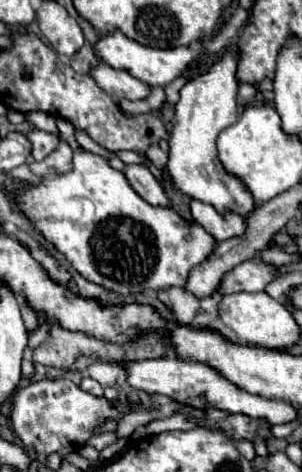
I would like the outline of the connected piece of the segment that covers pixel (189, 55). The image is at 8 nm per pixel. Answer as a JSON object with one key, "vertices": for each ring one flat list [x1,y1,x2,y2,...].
{"vertices":[[114,31,112,35,100,35,100,41,96,43,96,53,102,57,104,63,108,63,114,69,124,69,138,81,150,85,150,87,168,87,176,77,180,77,194,61,202,55,200,47,178,47,178,49,150,49,144,47,126,35]]}

